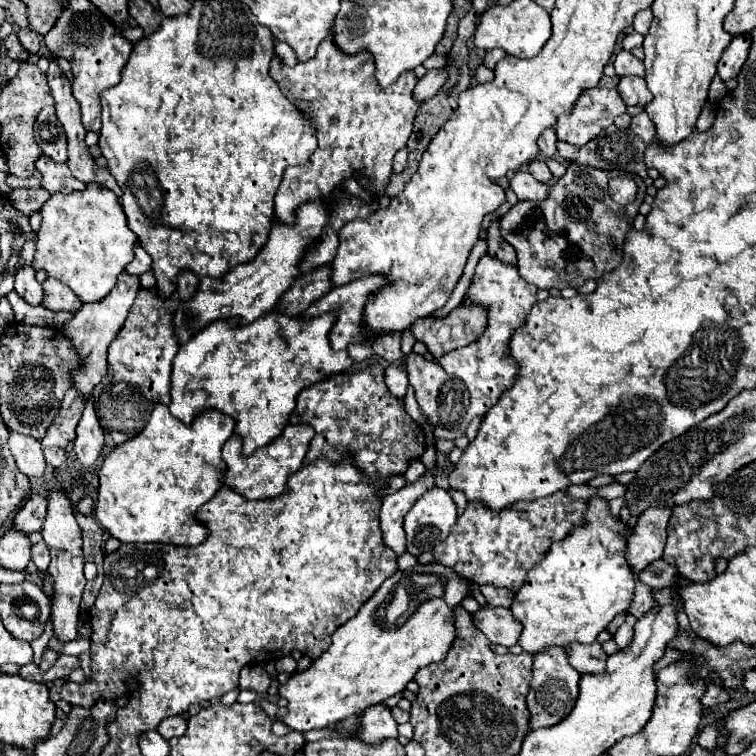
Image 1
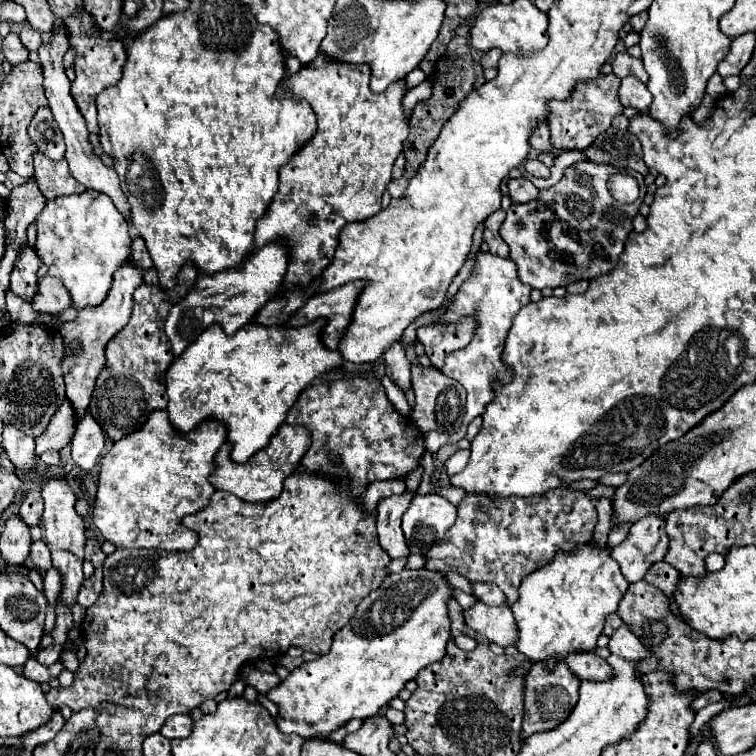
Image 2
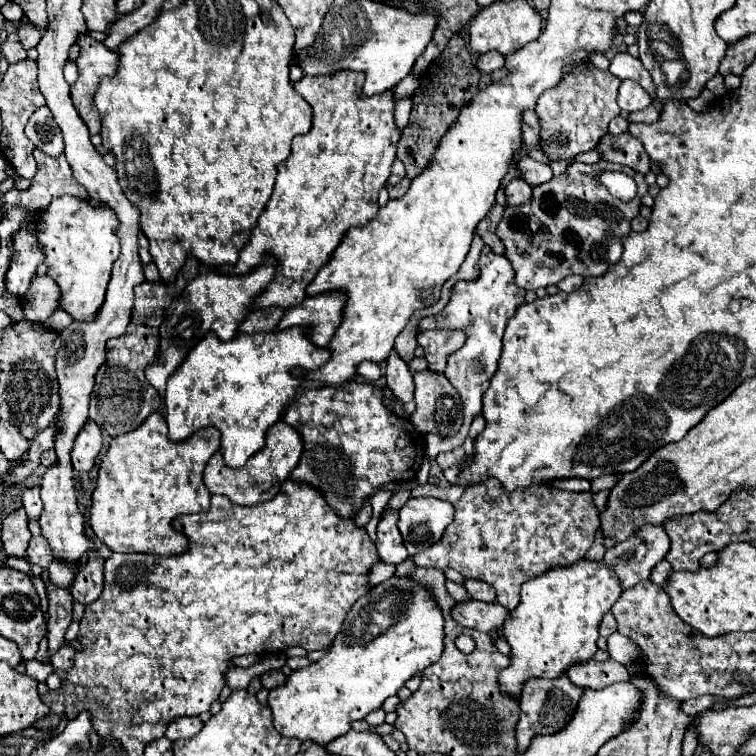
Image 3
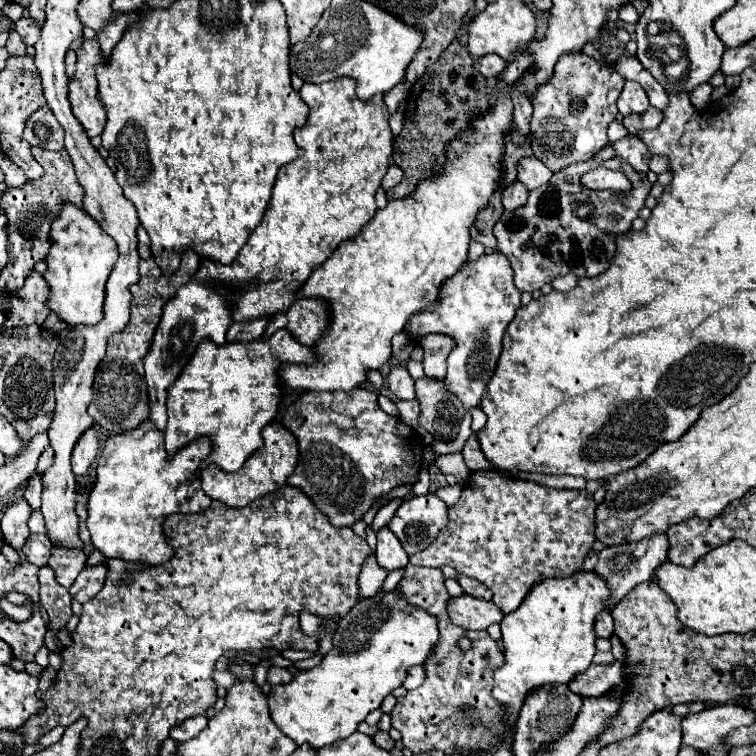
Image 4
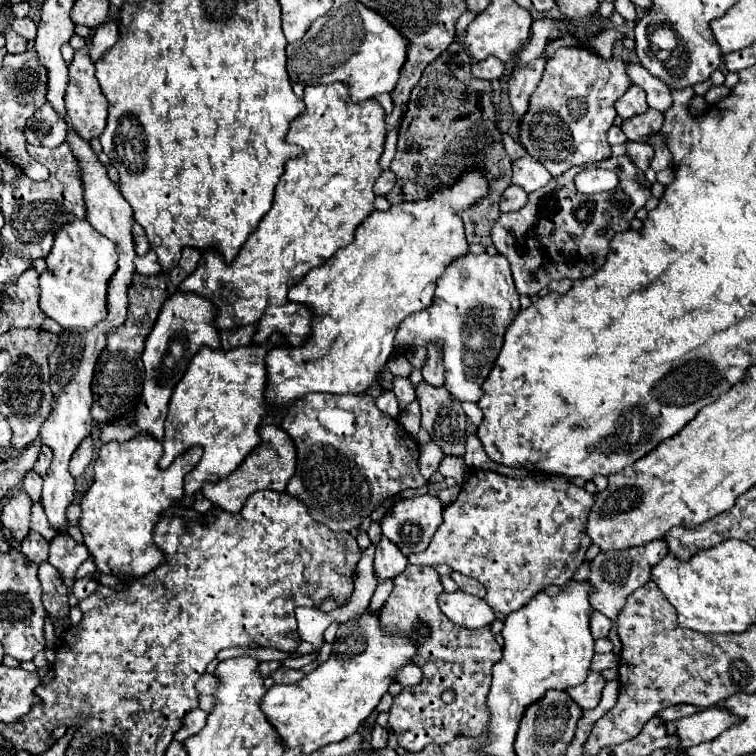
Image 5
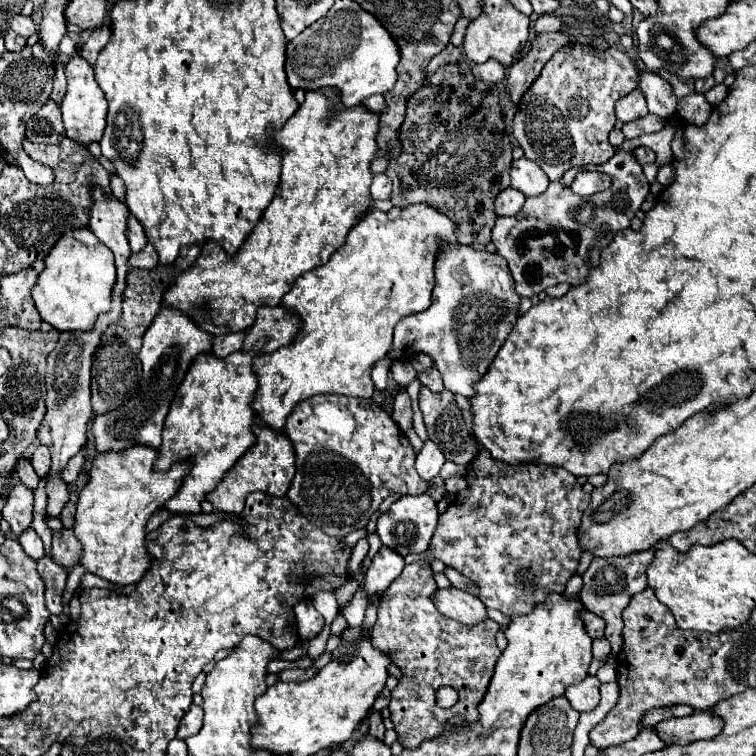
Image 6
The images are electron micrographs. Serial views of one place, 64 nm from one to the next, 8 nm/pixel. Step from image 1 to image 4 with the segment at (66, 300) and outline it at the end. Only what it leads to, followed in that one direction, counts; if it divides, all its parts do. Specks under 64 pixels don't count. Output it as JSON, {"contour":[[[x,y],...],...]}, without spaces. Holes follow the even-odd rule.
{"contour":[[[32,270],[28,274],[28,280],[24,280],[24,288],[20,288],[20,292],[10,294],[10,308],[6,312],[6,322],[2,330],[28,324],[42,326],[42,322],[50,314],[50,310],[46,308],[46,298],[48,298],[46,282],[36,270]]]}

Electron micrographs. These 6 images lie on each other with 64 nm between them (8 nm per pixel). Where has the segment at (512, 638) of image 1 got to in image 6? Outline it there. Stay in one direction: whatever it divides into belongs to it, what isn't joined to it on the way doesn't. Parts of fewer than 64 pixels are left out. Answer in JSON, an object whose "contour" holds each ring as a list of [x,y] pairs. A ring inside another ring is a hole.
{"contour":[[[446,588],[446,590],[436,590],[432,594],[432,602],[436,604],[436,610],[444,614],[446,618],[452,618],[460,624],[480,624],[486,620],[486,606],[480,604],[476,596],[470,592],[462,592],[458,588]]]}

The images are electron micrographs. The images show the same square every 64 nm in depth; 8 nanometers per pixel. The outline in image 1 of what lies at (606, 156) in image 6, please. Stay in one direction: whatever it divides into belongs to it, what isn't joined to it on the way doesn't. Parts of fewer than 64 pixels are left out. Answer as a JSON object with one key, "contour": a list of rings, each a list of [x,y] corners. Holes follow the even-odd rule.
{"contour":[[[602,76],[596,88],[588,88],[588,92],[582,92],[580,98],[576,100],[576,108],[572,110],[570,116],[558,116],[556,120],[556,138],[562,142],[568,142],[572,146],[584,146],[592,138],[596,138],[604,128],[608,128],[616,116],[626,112],[626,104],[622,102],[618,90],[618,76]]]}

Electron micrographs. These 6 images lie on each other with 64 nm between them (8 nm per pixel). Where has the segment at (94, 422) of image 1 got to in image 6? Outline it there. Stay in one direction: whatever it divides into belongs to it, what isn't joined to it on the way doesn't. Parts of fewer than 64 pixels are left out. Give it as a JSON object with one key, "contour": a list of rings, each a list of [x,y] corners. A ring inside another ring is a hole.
{"contour":[[[82,450],[82,452],[78,452],[72,460],[68,460],[68,464],[66,464],[64,472],[60,472],[62,480],[64,480],[66,484],[72,484],[72,482],[76,480],[78,472],[82,470],[82,466],[84,466],[84,450]]]}

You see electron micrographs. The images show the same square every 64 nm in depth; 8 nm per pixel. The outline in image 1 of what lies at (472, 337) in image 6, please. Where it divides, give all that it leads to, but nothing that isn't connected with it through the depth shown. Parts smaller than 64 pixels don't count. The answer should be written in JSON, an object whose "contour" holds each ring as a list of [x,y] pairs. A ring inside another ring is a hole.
{"contour":[[[484,254],[474,270],[474,276],[470,280],[470,286],[464,294],[464,302],[476,302],[486,308],[488,312],[488,328],[486,332],[480,334],[480,338],[474,344],[468,344],[466,348],[452,350],[446,356],[440,358],[440,366],[450,374],[460,378],[468,392],[470,392],[470,406],[464,414],[464,420],[458,430],[444,430],[444,428],[434,428],[434,442],[438,440],[454,440],[458,436],[464,436],[466,426],[472,418],[482,418],[500,398],[500,394],[508,388],[512,388],[518,366],[508,354],[508,340],[512,332],[524,324],[526,314],[530,312],[532,304],[536,304],[536,286],[528,284],[520,278],[516,266],[504,264],[500,260],[494,260],[492,256]]]}

